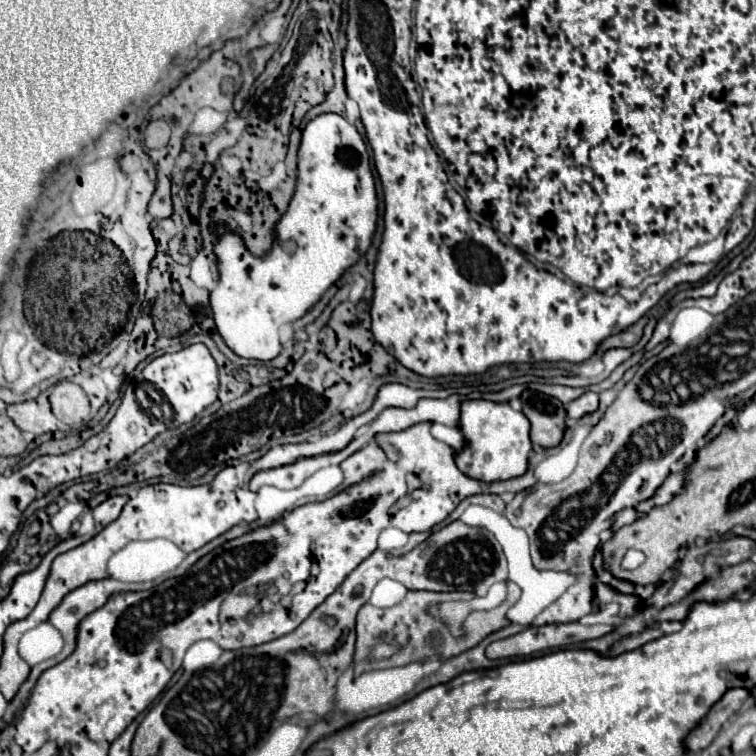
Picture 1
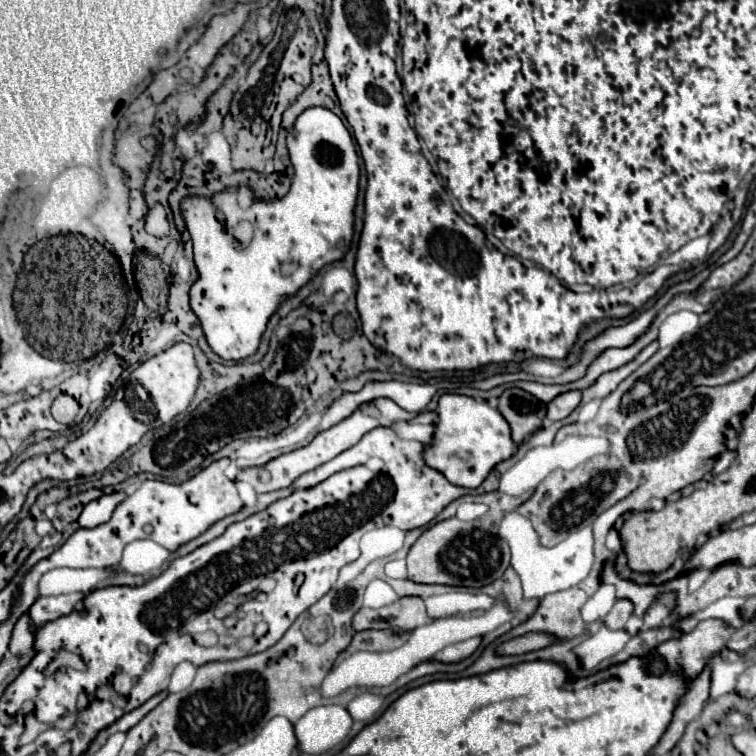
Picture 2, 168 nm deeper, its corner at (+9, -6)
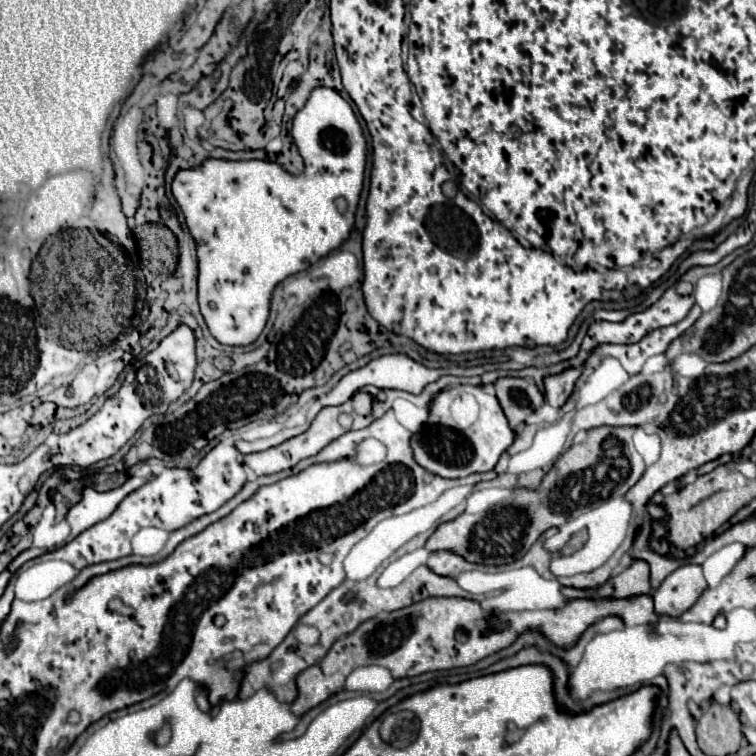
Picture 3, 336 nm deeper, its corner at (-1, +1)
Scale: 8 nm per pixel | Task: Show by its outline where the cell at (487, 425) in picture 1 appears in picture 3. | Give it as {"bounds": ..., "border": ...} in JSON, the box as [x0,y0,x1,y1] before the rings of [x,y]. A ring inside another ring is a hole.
{"bounds":[412,384,514,477],"border":[[[493,384],[488,385],[458,385],[450,391],[444,391],[436,397],[436,403],[430,411],[426,429],[422,427],[420,433],[412,437],[412,449],[416,461],[434,475],[440,477],[468,477],[472,473],[486,473],[492,471],[498,463],[500,455],[514,443],[514,431],[510,429],[502,407],[498,405],[496,391]],[[462,393],[474,395],[478,403],[478,417],[474,423],[460,427],[460,423],[452,417],[452,403]]]}

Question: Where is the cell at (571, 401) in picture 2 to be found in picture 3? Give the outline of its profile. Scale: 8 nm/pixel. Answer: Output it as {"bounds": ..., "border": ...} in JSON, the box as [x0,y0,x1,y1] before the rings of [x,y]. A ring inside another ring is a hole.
{"bounds":[544,369,582,409],"border":[[[568,369],[560,375],[554,375],[554,377],[546,377],[544,379],[544,387],[548,387],[548,393],[546,393],[546,401],[554,407],[554,409],[560,409],[564,407],[564,403],[570,399],[570,395],[574,393],[574,387],[576,387],[576,381],[578,377],[582,375],[580,369]]]}

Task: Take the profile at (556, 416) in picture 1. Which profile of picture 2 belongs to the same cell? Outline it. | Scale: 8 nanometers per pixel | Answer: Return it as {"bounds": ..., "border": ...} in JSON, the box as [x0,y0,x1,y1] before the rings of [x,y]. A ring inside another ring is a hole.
{"bounds":[498,388,546,444],"border":[[[506,388],[498,398],[498,410],[510,424],[516,444],[522,444],[528,434],[536,432],[546,418],[546,404],[520,388]]]}

